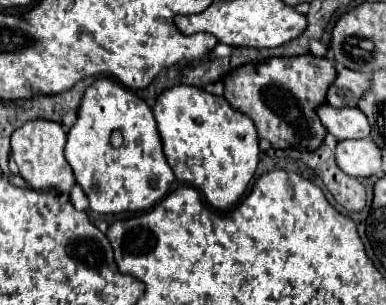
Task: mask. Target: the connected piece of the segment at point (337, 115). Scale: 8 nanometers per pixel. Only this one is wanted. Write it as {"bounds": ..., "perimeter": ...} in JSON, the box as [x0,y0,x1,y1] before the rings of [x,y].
{"bounds":[318,105,370,139],"perimeter":[[[322,105],[318,109],[318,117],[324,127],[336,139],[362,139],[370,135],[370,123],[358,107],[352,109],[332,109],[332,105]]]}

